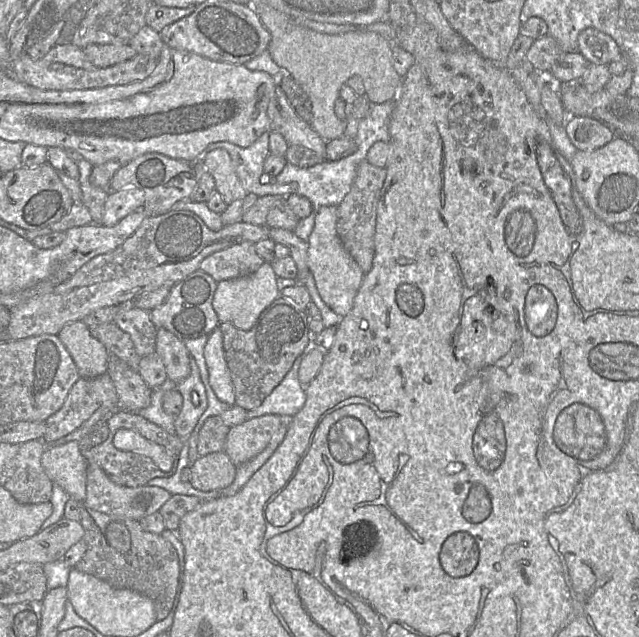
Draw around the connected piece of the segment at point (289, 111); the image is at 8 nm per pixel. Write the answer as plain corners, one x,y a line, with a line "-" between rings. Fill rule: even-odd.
279,86
268,104
267,115
271,130
280,133
287,143
288,163
310,167
326,161
327,141
296,114

